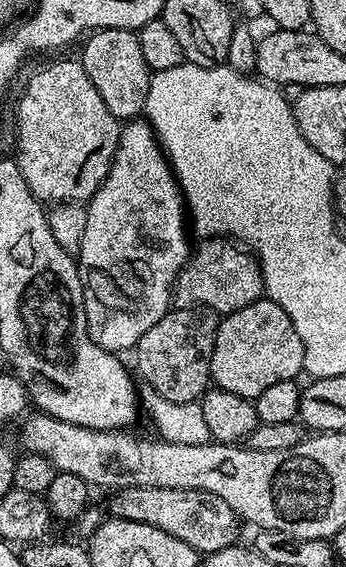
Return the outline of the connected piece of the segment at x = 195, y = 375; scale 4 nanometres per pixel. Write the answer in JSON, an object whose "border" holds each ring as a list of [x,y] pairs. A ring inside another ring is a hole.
{"border":[[[173,308],[165,313],[143,338],[139,338],[135,349],[137,355],[136,375],[154,388],[167,402],[195,403],[200,401],[210,387],[211,354],[215,350],[215,334],[219,316],[208,308]]]}

